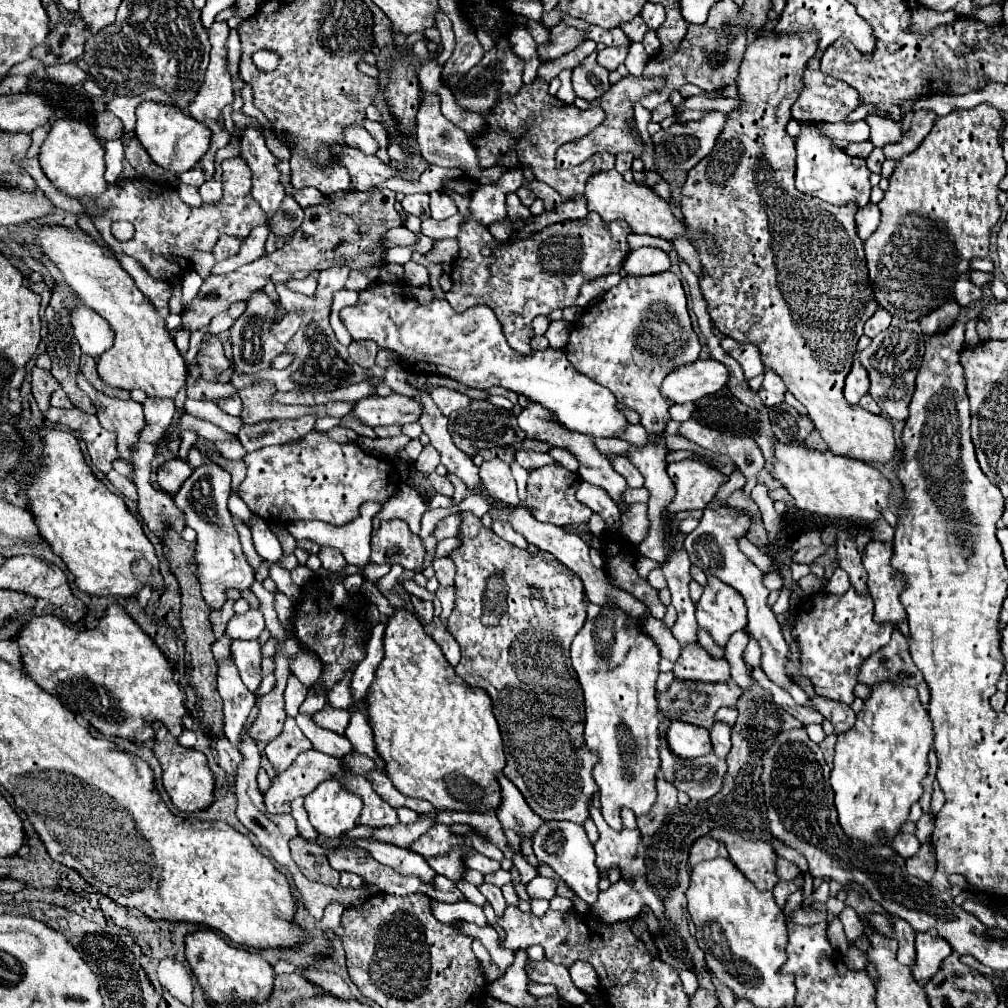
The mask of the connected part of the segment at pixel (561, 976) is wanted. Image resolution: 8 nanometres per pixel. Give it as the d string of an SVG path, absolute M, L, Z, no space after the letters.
M548 958L540 960L540 962L532 962L528 966L528 978L532 982L538 982L538 984L552 984L556 986L558 990L558 996L574 1006L582 1006L586 1002L586 996L580 988L574 986L568 970L560 964L554 964L550 962Z

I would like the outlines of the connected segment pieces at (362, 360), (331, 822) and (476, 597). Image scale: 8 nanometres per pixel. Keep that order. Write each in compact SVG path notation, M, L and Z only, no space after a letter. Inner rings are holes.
M358 340L358 342L352 342L348 346L348 352L350 352L350 358L362 366L362 368L370 368L374 366L374 360L376 360L376 344L370 342L370 340Z
M324 780L306 796L304 808L318 834L340 838L350 828L358 826L362 800L356 794L346 792L336 780Z
M460 512L460 518L460 546L450 552L450 558L456 564L456 606L448 618L448 632L462 650L462 660L454 670L470 686L488 692L506 754L506 768L502 772L516 784L528 806L540 818L582 824L588 818L590 798L594 798L594 792L598 790L592 778L598 756L588 752L586 742L582 740L584 696L570 664L572 638L586 622L582 580L550 556L550 552L530 554L528 550L508 544L492 530L484 528L482 520L472 512ZM530 588L538 590L540 598L534 598Z

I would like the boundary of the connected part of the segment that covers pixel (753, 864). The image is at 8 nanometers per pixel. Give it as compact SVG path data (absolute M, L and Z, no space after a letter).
M712 830L710 832L716 840L722 840L728 848L730 860L736 864L744 876L756 884L758 890L766 892L772 890L780 878L776 876L776 854L768 842L746 842L738 834L732 834L728 830Z

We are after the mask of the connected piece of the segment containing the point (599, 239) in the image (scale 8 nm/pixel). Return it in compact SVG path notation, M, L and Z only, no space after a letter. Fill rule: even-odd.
M588 212L582 220L550 224L528 240L500 244L492 238L488 228L468 218L458 234L460 256L452 266L452 290L446 292L446 300L456 312L464 312L474 304L492 308L508 344L516 352L528 354L532 352L530 338L534 336L532 320L552 310L574 306L582 284L618 272L622 260L630 252L626 242L630 232L624 220L604 222L596 212ZM482 248L492 248L494 256L482 256Z

